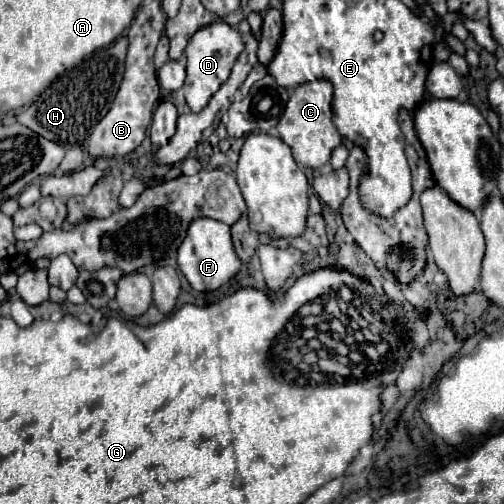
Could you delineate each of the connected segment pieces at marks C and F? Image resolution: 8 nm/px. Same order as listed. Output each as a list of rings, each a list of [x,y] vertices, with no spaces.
[[[327,79],[303,83],[291,93],[291,99],[279,119],[277,131],[281,141],[291,147],[291,153],[297,163],[303,163],[311,169],[325,169],[333,149],[341,145],[341,135],[333,125],[331,103],[333,103],[333,83]]]
[[[207,217],[195,219],[195,223],[191,223],[187,231],[185,241],[179,247],[177,263],[189,285],[199,293],[215,291],[221,285],[229,283],[229,279],[233,279],[241,271],[241,261],[231,243],[231,227]]]

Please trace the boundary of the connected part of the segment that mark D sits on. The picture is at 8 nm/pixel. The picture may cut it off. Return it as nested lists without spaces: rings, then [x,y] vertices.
[[[215,21],[207,27],[201,27],[189,39],[189,45],[185,51],[185,55],[187,55],[187,79],[185,79],[183,91],[185,91],[187,105],[191,107],[193,113],[199,113],[207,107],[213,93],[221,87],[223,81],[227,81],[231,67],[237,61],[237,57],[243,53],[243,49],[245,49],[245,43],[241,39],[239,31],[235,27],[229,27],[223,21]]]

